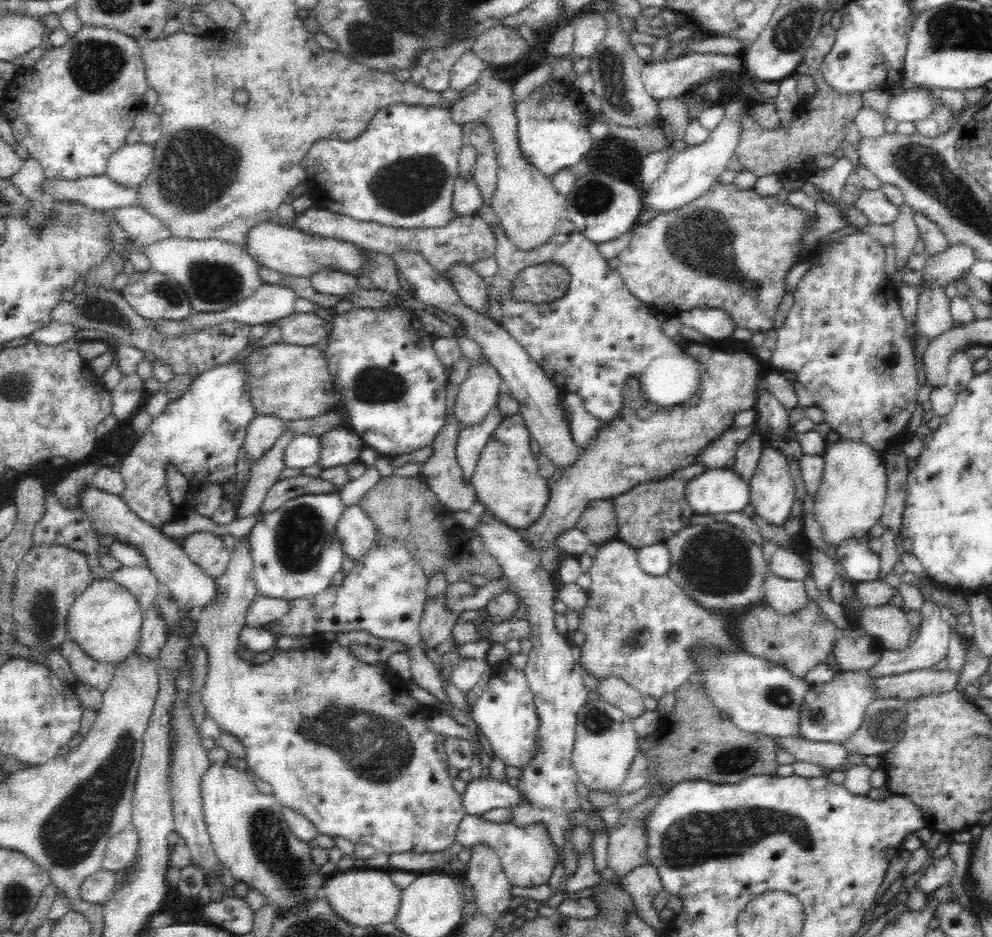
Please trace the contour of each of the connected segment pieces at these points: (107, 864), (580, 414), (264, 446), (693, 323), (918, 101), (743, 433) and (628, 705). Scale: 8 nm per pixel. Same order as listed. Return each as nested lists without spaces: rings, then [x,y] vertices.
[[[129,825],[108,842],[102,860],[102,869],[116,872],[128,867],[134,862],[138,848],[138,834],[134,826]]]
[[[561,390],[564,400],[562,400],[562,407],[569,412],[568,427],[570,427],[570,435],[574,439],[574,443],[579,449],[587,447],[591,443],[591,438],[599,431],[600,427],[605,425],[605,422],[592,417],[584,406],[582,400],[572,392]]]
[[[256,416],[248,424],[243,442],[247,461],[252,464],[258,458],[262,458],[283,432],[284,423],[282,420],[276,419],[276,416]]]
[[[696,307],[679,313],[679,319],[681,324],[684,324],[684,326],[694,328],[694,330],[697,330],[704,336],[708,336],[708,338],[732,337],[735,331],[734,329],[737,328],[732,317],[725,310],[720,308]]]
[[[909,88],[898,95],[891,95],[887,103],[890,118],[899,122],[914,122],[929,117],[936,99],[926,88]]]
[[[752,425],[729,429],[708,444],[708,447],[703,448],[694,464],[703,464],[704,467],[708,467],[707,470],[723,469],[723,466],[735,456],[744,438],[750,434],[752,434]]]
[[[620,676],[598,679],[597,692],[604,701],[622,709],[630,718],[638,717],[646,710],[639,690]]]

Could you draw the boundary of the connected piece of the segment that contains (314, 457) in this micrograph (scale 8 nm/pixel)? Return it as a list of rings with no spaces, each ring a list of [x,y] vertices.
[[[296,435],[285,448],[283,459],[286,467],[305,469],[317,464],[320,454],[319,437]]]

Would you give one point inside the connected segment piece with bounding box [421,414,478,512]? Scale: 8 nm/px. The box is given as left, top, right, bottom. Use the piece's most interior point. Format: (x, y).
(442, 473)

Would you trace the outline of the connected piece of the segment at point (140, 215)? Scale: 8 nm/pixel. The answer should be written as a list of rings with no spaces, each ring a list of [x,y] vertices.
[[[139,206],[115,208],[112,213],[120,228],[126,230],[131,238],[136,239],[136,242],[144,243],[144,247],[153,242],[174,237],[171,236],[169,228],[158,218],[154,218]]]

